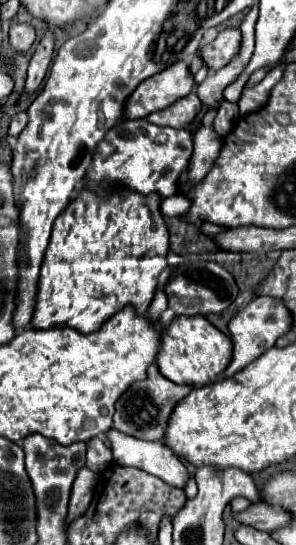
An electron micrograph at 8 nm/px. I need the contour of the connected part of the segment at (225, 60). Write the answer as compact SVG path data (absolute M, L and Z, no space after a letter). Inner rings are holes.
M227 28L227 30L221 30L217 34L217 38L211 42L211 46L203 46L201 48L201 56L203 56L203 62L209 66L211 72L227 66L233 56L237 56L241 48L241 32L239 28Z

